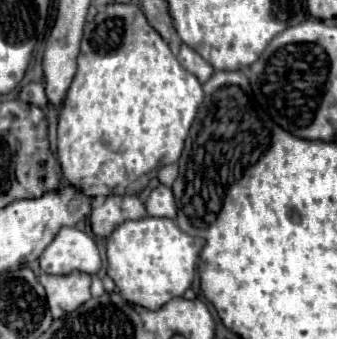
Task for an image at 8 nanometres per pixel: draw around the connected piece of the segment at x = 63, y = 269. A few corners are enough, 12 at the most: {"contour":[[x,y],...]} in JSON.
{"contour":[[65,226],[39,258],[41,270],[97,274],[91,236]]}

